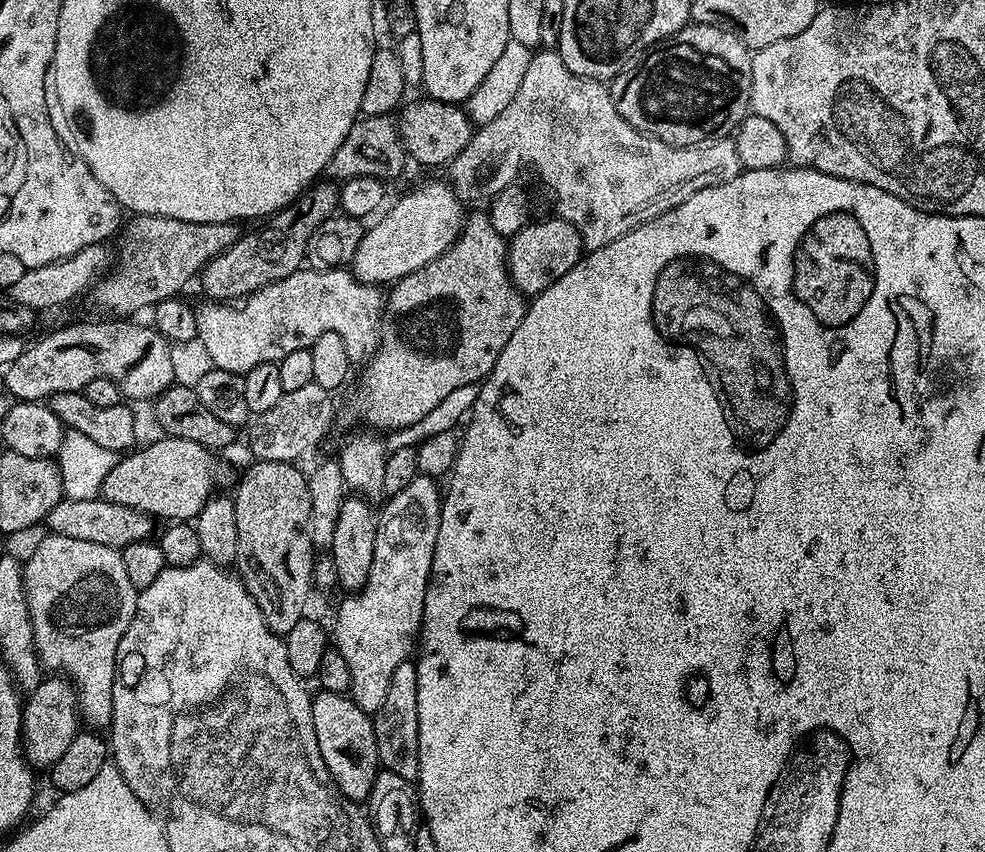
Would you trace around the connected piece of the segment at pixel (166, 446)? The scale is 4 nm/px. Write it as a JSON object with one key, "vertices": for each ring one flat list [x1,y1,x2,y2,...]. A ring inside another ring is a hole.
{"vertices":[[167,434,159,437,153,444,145,446,141,452,129,451,116,461,114,470,106,474,102,489,103,499,116,502,118,506,130,506,130,510,144,512,150,517,159,518,164,522,192,522,206,506,209,496,217,491,216,483,220,480,220,464,216,461,215,451,203,448,198,442,190,442,190,438,174,438]]}

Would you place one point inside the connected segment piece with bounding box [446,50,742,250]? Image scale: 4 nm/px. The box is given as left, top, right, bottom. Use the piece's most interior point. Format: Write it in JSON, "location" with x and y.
{"location":[605,177]}

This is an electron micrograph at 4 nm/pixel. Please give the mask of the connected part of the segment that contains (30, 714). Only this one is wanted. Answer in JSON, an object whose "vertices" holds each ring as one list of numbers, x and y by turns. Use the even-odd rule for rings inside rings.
{"vertices":[[48,674,41,679,35,690,27,693,22,707,24,725,20,734,28,762,37,769,51,769,52,765,58,762,58,758,62,758,62,753,69,748,70,742,74,742,77,732,81,731,78,689,63,675]]}

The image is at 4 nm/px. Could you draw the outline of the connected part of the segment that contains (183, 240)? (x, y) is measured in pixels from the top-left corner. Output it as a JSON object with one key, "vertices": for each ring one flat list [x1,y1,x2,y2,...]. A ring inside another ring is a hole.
{"vertices":[[137,215,129,224,127,221,123,229,125,238,120,256,118,252,118,263,92,285,90,297,104,311,101,313,112,318,132,318,135,312,147,313,158,302,180,296,204,265,239,242,240,228,236,222,186,222,169,216]]}

